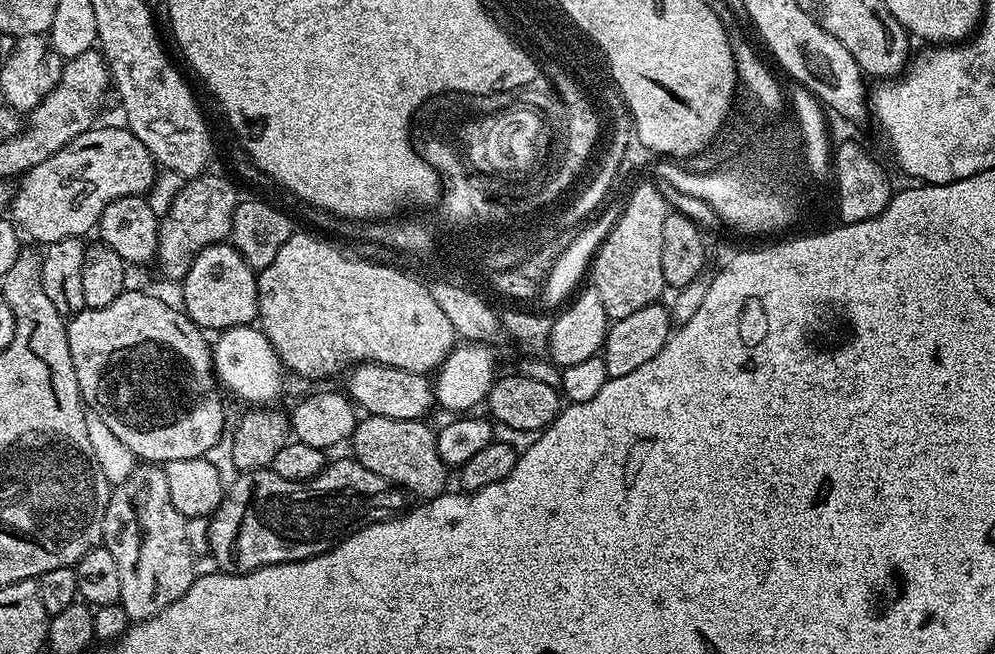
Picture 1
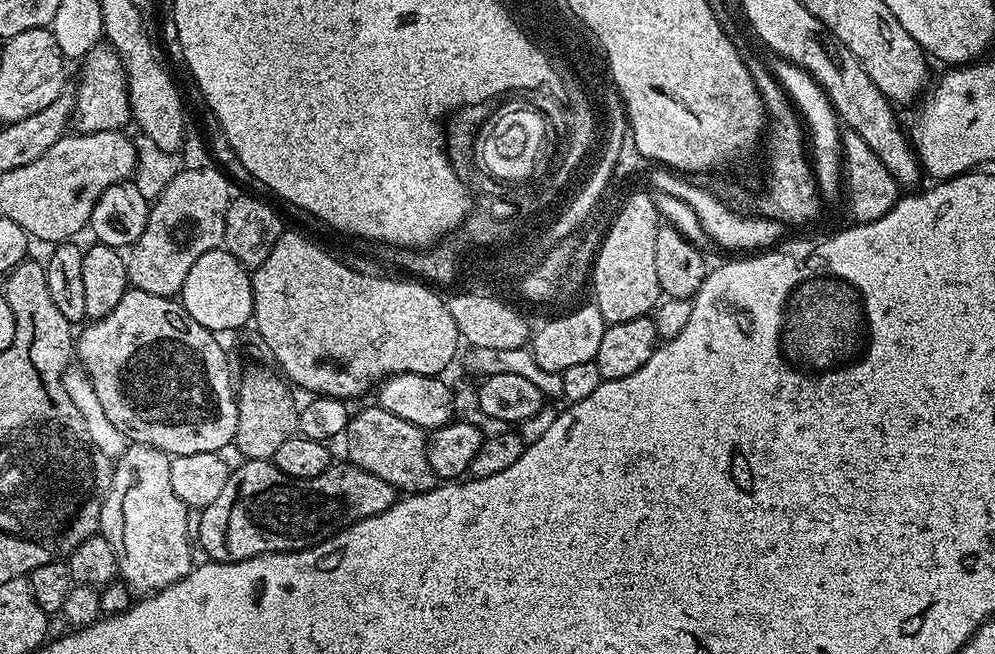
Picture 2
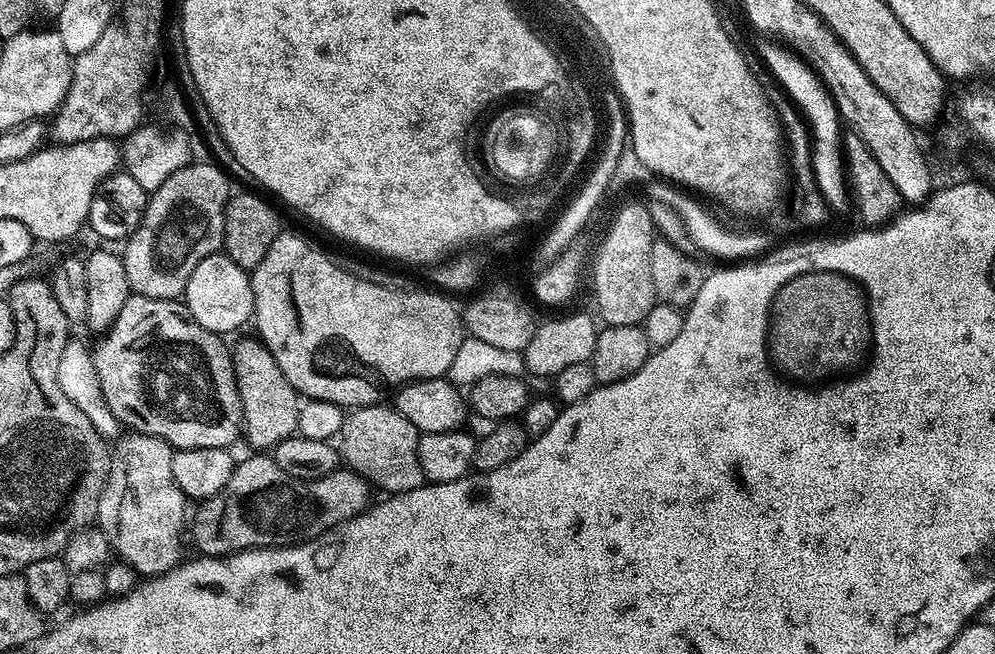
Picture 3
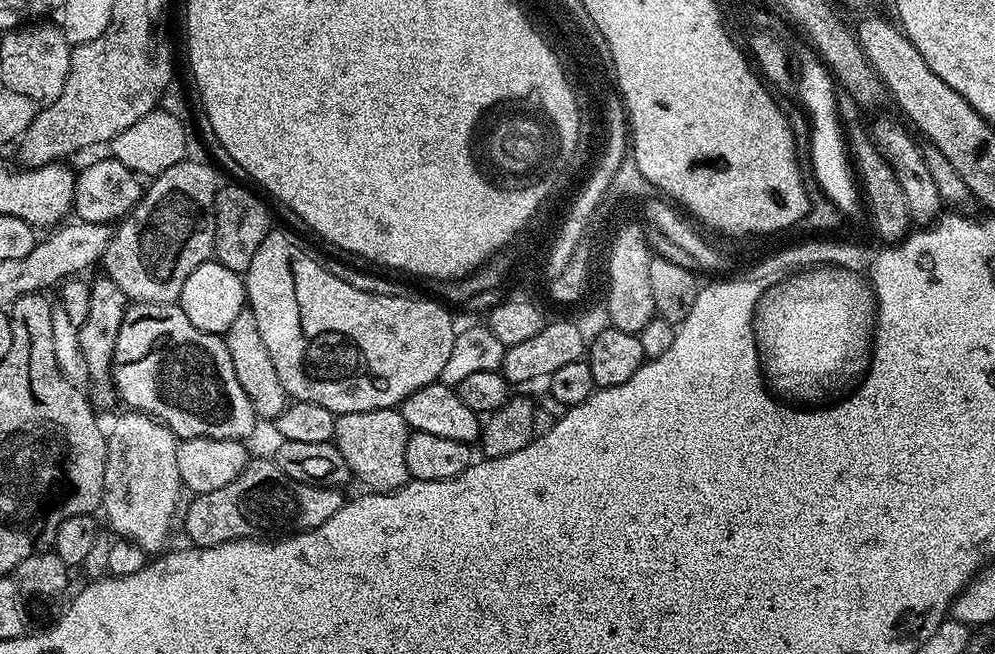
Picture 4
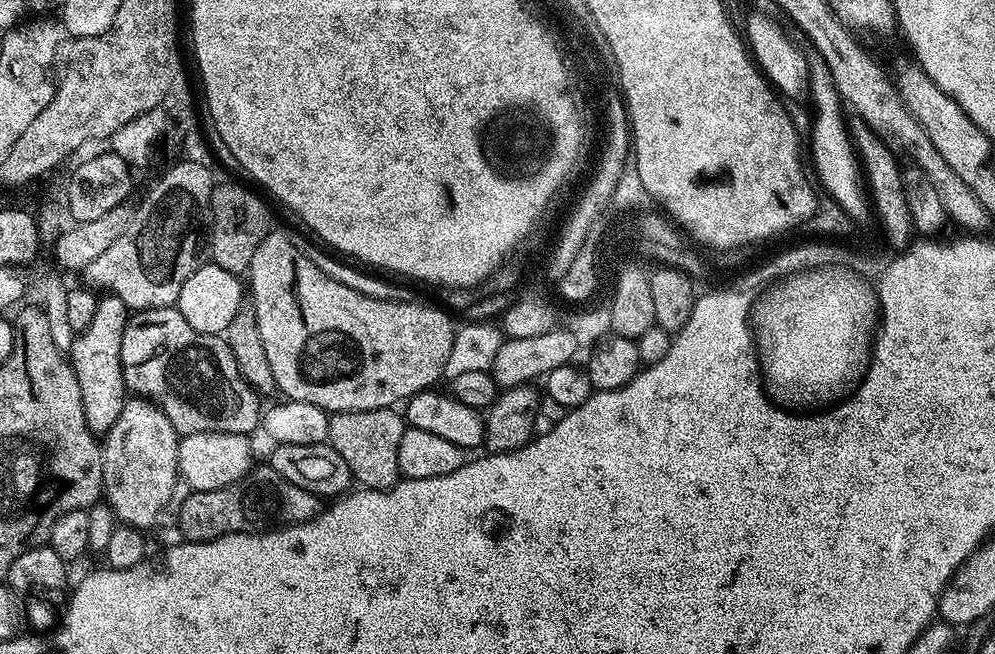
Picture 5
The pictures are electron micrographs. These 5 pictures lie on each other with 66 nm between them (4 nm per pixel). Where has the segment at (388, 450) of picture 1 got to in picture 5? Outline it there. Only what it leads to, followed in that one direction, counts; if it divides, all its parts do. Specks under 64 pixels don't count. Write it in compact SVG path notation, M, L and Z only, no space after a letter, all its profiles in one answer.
M395 407L379 408L378 410L358 410L357 412L334 412L328 417L328 439L326 443L338 454L346 466L350 466L352 479L357 485L364 488L390 488L398 480L398 442L402 440L402 434L406 427L403 415L396 413Z

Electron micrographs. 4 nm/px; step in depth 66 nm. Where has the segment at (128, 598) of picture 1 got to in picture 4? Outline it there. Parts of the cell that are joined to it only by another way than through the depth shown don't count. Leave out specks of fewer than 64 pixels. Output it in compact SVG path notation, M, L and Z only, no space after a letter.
M135 410L125 411L125 416L120 416L112 424L112 433L107 433L108 441L108 457L106 458L106 474L104 475L104 499L102 501L102 512L108 515L108 524L116 531L117 537L133 540L145 554L160 554L165 551L164 543L168 540L168 531L172 528L172 515L176 512L176 503L180 500L180 492L182 493L182 485L180 483L180 475L178 474L178 458L176 457L176 446L178 438L164 424L160 423L155 416L148 415L147 412L137 412Z

